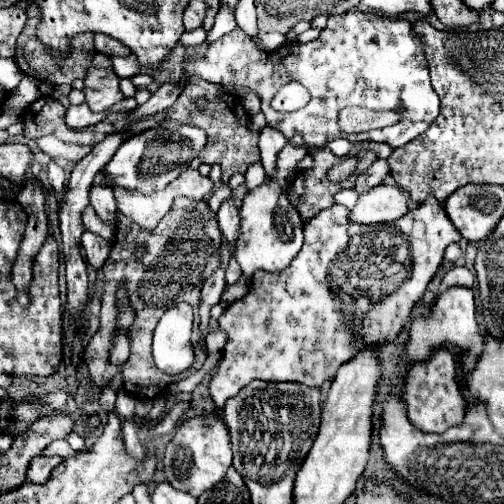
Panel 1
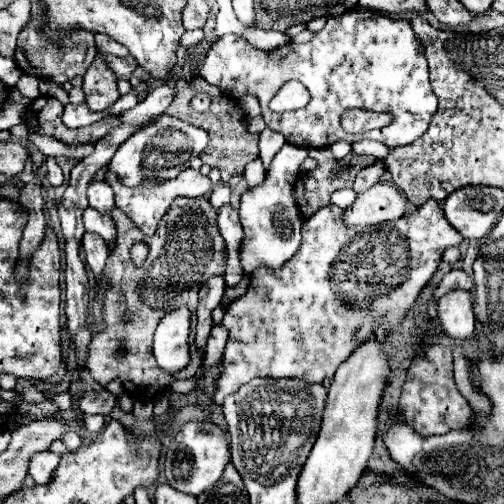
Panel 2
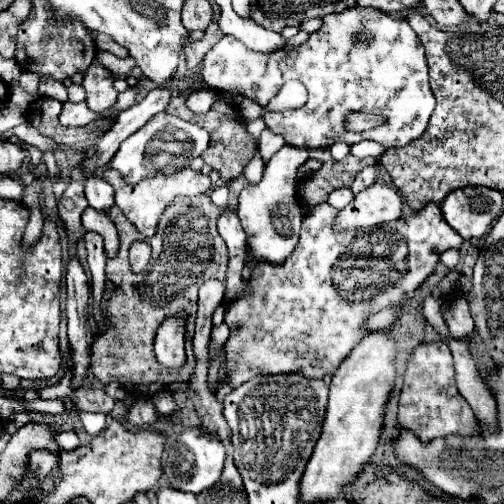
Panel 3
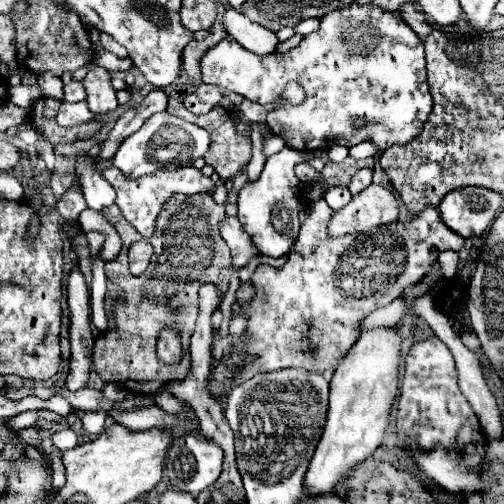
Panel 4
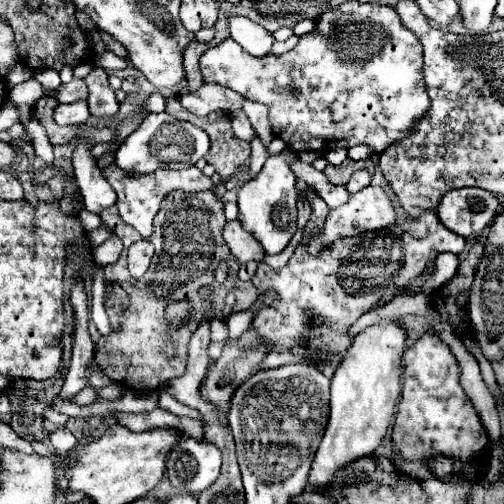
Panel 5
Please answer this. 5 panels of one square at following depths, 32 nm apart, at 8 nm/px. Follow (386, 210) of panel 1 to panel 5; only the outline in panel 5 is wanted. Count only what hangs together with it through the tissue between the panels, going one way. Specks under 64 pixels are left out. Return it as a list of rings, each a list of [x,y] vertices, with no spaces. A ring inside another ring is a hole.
[[[366,186],[362,188],[360,192],[352,194],[348,198],[346,204],[342,204],[340,208],[332,208],[324,220],[324,226],[322,226],[322,232],[318,236],[314,236],[308,244],[308,254],[310,256],[320,256],[320,252],[324,248],[328,248],[332,242],[340,240],[340,238],[346,238],[346,236],[354,236],[354,234],[362,234],[362,232],[380,232],[380,230],[388,230],[392,228],[396,220],[396,212],[394,212],[394,206],[392,206],[392,200],[386,196],[386,192],[378,186]]]

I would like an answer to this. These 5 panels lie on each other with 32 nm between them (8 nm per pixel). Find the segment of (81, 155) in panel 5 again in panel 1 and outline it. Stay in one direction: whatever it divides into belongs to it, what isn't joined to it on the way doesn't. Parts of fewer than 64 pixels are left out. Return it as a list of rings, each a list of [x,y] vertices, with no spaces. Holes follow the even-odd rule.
[[[94,184],[90,188],[90,206],[98,212],[98,216],[102,220],[110,220],[110,222],[116,220],[116,216],[114,216],[116,200],[114,200],[114,192],[112,192],[110,186]]]

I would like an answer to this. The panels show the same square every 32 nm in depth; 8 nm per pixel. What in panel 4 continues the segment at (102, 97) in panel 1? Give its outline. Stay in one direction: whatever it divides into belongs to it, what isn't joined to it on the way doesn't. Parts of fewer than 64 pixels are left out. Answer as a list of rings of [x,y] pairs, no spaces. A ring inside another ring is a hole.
[[[90,64],[90,72],[84,78],[84,86],[88,92],[88,108],[94,114],[110,114],[116,110],[118,100],[116,100],[116,90],[110,84],[110,74],[108,70]]]

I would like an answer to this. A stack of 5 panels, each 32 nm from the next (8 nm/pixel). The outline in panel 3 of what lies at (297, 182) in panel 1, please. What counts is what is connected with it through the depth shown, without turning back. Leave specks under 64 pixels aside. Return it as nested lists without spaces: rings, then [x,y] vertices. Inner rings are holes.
[[[310,150],[310,158],[322,162],[322,168],[310,176],[310,180],[298,184],[298,196],[306,210],[312,210],[316,204],[326,202],[328,192],[340,186],[350,186],[356,172],[352,166],[342,162],[334,162],[328,150]]]

